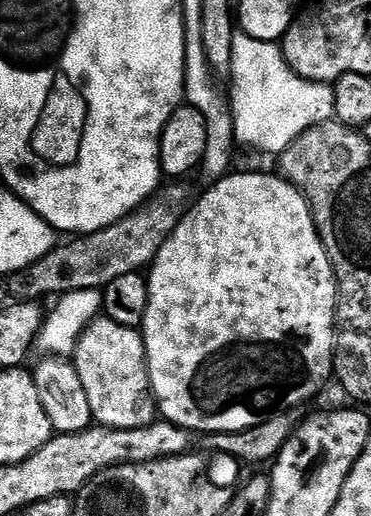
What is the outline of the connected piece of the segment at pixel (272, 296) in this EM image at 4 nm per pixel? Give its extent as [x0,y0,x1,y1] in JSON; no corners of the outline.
[141,173,339,433]

